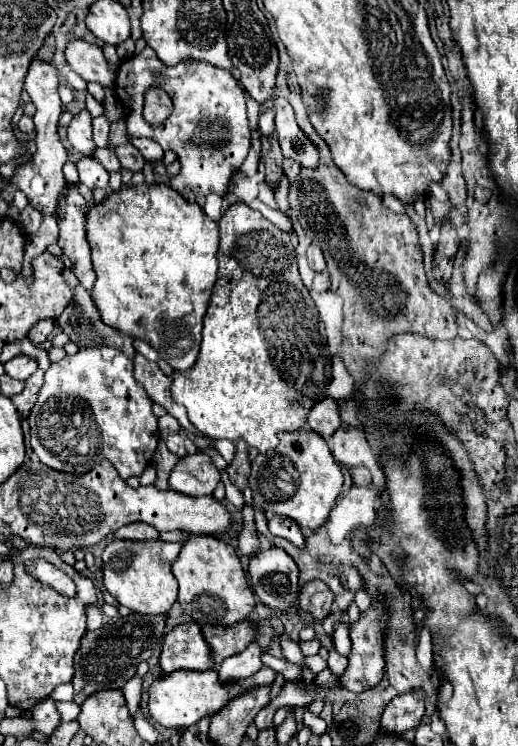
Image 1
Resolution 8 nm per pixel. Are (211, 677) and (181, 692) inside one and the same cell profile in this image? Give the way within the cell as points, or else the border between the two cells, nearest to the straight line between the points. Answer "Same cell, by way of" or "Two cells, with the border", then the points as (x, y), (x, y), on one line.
Same cell, by way of (201, 692)

